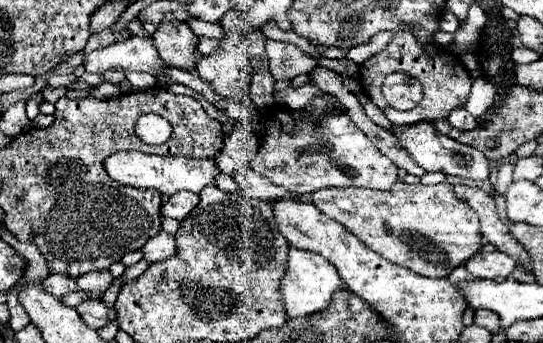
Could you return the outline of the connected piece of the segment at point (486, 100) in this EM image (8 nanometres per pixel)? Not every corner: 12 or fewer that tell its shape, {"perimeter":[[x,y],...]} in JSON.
{"perimeter":[[473,78],[465,108],[481,116],[495,100],[485,78]]}

